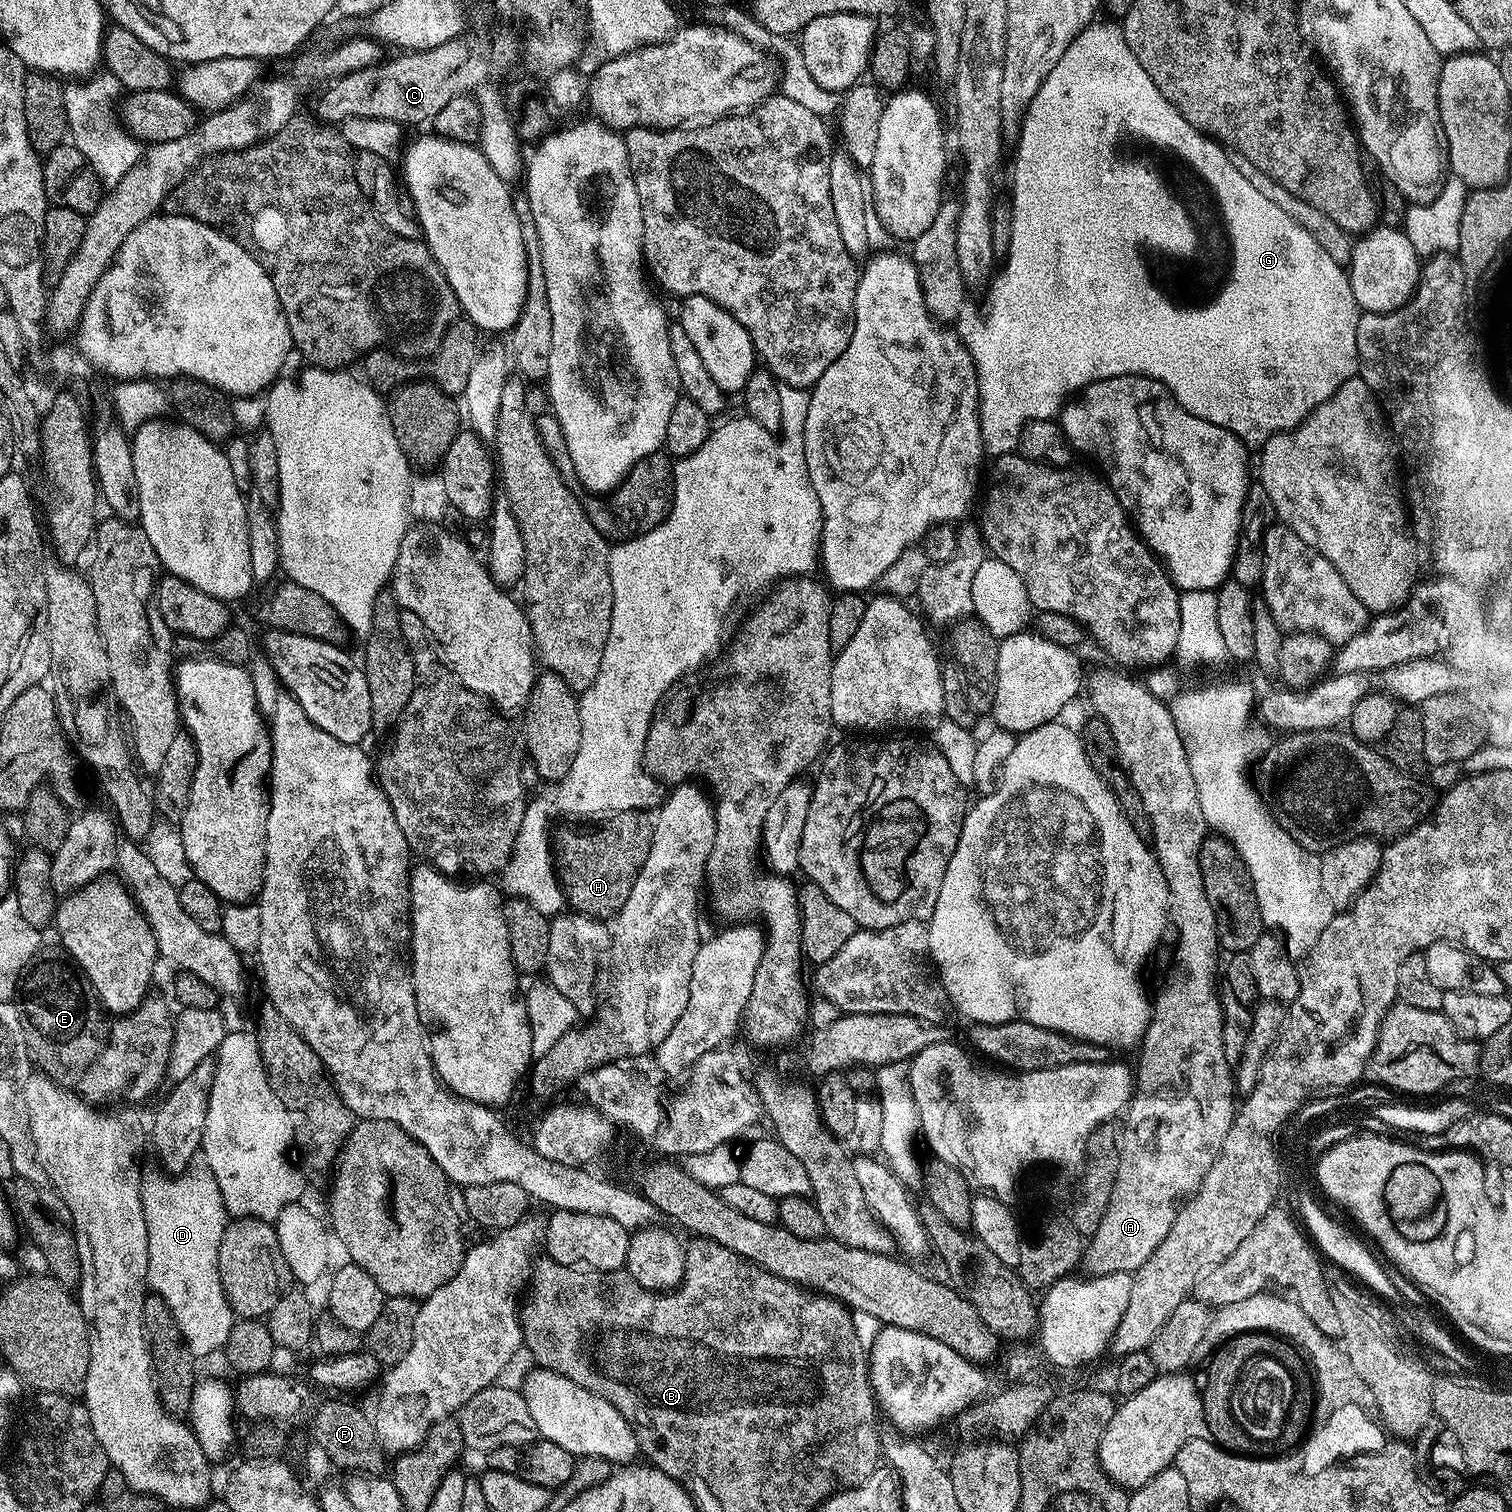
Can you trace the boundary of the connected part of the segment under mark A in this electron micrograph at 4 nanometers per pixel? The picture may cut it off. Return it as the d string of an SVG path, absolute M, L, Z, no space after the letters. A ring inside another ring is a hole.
M1096 672L1092 676L1092 681L1087 681L1086 688L1092 691L1092 704L1096 707L1095 715L1106 722L1106 726L1110 726L1110 734L1114 734L1114 746L1116 747L1116 756L1120 760L1120 767L1123 768L1125 774L1130 778L1130 782L1134 786L1134 790L1138 790L1138 798L1142 798L1142 806L1146 810L1146 814L1152 823L1152 838L1150 841L1151 847L1156 854L1156 860L1160 864L1162 874L1168 883L1168 915L1170 917L1171 927L1176 927L1176 961L1172 964L1172 969L1168 972L1168 977L1164 980L1164 985L1160 988L1160 993L1154 996L1150 1004L1150 1015L1148 1018L1148 1028L1144 1032L1144 1038L1138 1045L1138 1053L1140 1052L1140 1061L1134 1064L1134 1093L1132 1102L1126 1109L1124 1120L1124 1145L1119 1145L1119 1158L1116 1177L1113 1179L1113 1188L1110 1190L1109 1204L1105 1208L1105 1212L1101 1216L1101 1220L1097 1224L1096 1231L1090 1236L1084 1249L1082 1257L1082 1268L1088 1276L1105 1276L1106 1274L1114 1274L1115 1272L1127 1272L1129 1274L1137 1272L1142 1266L1142 1262L1146 1262L1146 1258L1150 1256L1158 1246L1158 1242L1162 1242L1162 1238L1166 1236L1170 1230L1170 1226L1174 1222L1177 1212L1180 1211L1181 1204L1200 1188L1202 1178L1206 1178L1206 1174L1210 1170L1210 1166L1214 1166L1214 1162L1220 1153L1222 1142L1226 1138L1226 1134L1230 1130L1234 1117L1234 1104L1232 1108L1232 1094L1234 1095L1234 1068L1228 1063L1226 1058L1226 1050L1222 1050L1222 1030L1224 1029L1224 1011L1220 1008L1220 993L1221 989L1216 988L1216 980L1218 984L1218 969L1222 964L1222 949L1218 942L1218 934L1216 933L1216 919L1214 918L1214 910L1210 910L1210 898L1206 898L1206 890L1202 882L1202 870L1200 869L1202 857L1200 855L1200 847L1205 836L1209 835L1210 829L1208 823L1204 821L1202 814L1202 806L1198 802L1198 790L1194 782L1194 774L1190 774L1190 766L1188 765L1188 751L1184 748L1184 739L1180 737L1180 731L1176 728L1176 720L1172 716L1171 707L1164 703L1161 699L1149 694L1143 687L1140 688L1136 684L1131 684L1128 680L1123 680L1122 677L1112 674L1107 676L1104 672Z

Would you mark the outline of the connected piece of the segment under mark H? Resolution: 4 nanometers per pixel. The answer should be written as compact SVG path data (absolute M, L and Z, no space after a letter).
M620 810L599 822L589 823L592 824L589 828L576 828L573 832L564 832L557 840L555 837L554 860L558 865L564 900L572 903L577 913L594 916L602 921L619 916L622 906L626 906L626 898L630 898L630 890L634 890L634 882L646 862L646 854L650 854L653 823L653 817L648 812Z

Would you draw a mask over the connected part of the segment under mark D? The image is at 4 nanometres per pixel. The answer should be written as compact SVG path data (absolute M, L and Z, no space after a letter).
M187 1170L171 1178L159 1176L152 1172L140 1182L140 1198L146 1220L146 1238L148 1239L148 1278L147 1287L170 1306L170 1314L192 1351L193 1357L208 1356L211 1352L219 1353L230 1337L234 1323L232 1307L224 1297L221 1282L218 1278L218 1246L222 1234L230 1219L226 1206L222 1202L222 1190L211 1172Z

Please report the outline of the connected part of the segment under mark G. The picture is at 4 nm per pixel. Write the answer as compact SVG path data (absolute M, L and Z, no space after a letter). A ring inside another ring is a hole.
M1092 22L1080 31L1062 58L1058 58L1054 70L1046 74L1042 86L1038 86L1038 94L1034 94L1028 103L1024 122L1020 125L1020 135L1014 144L1016 165L1012 168L1010 190L1013 228L1010 230L1009 250L1002 260L1004 269L993 280L991 277L987 281L988 293L984 296L980 312L965 310L958 321L960 341L966 346L972 365L976 367L983 451L992 458L1015 453L1019 434L1025 424L1032 420L1052 420L1069 397L1099 380L1119 376L1145 376L1157 380L1180 405L1194 414L1194 418L1202 418L1206 422L1214 422L1214 426L1225 428L1245 446L1260 446L1276 432L1295 428L1313 408L1328 400L1354 376L1354 304L1341 281L1339 284L1335 274L1328 272L1329 261L1322 258L1316 239L1288 214L1282 214L1274 202L1258 194L1258 190L1254 190L1254 186L1250 186L1250 182L1246 182L1246 178L1234 170L1231 155L1217 141L1186 122L1183 114L1169 100L1162 98L1158 86L1150 82L1150 74L1142 70L1142 62L1134 58L1124 37L1123 27L1116 22L1108 23L1112 24ZM1196 220L1226 220L1232 242L1228 242L1226 272L1218 292L1214 294L1214 302L1204 310L1182 312L1170 306L1160 294L1156 294L1156 290L1148 288L1148 276L1142 260L1138 260L1136 244L1146 242L1148 246L1152 244L1154 248L1168 252L1190 250L1194 246L1194 230L1200 226Z

